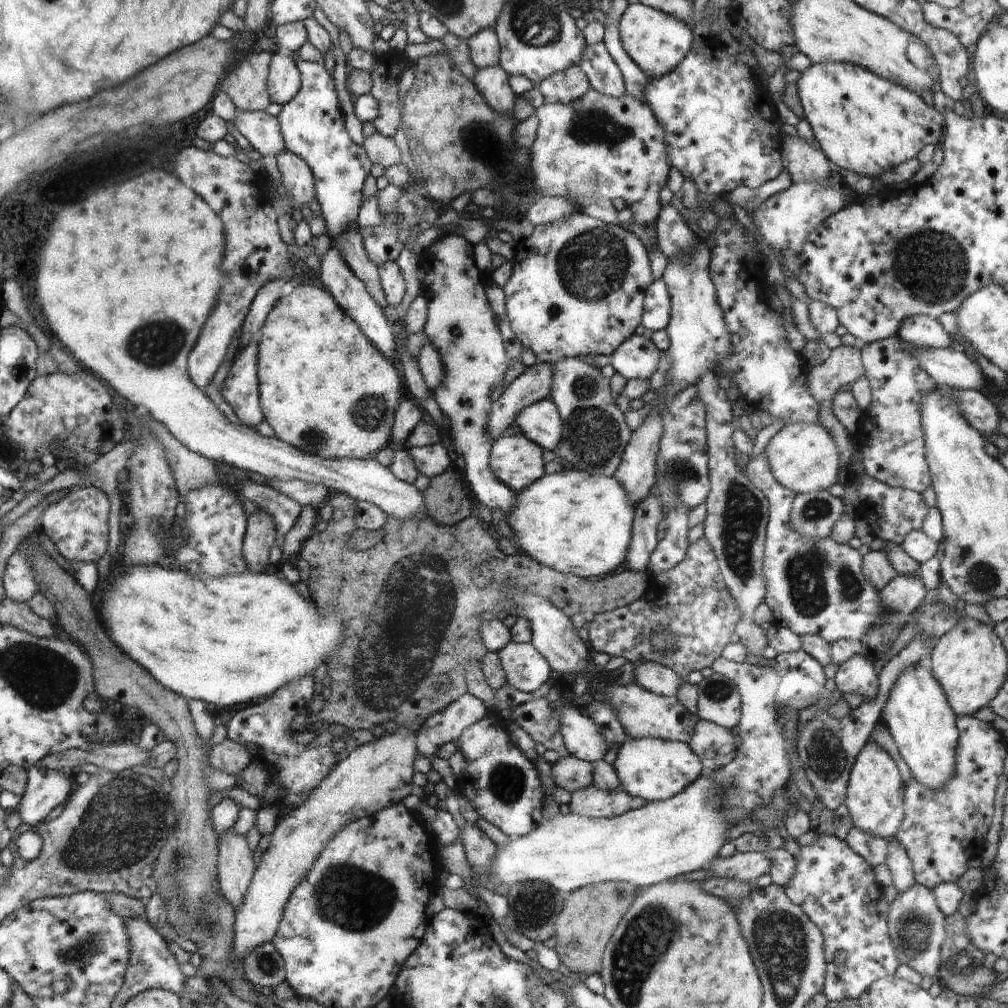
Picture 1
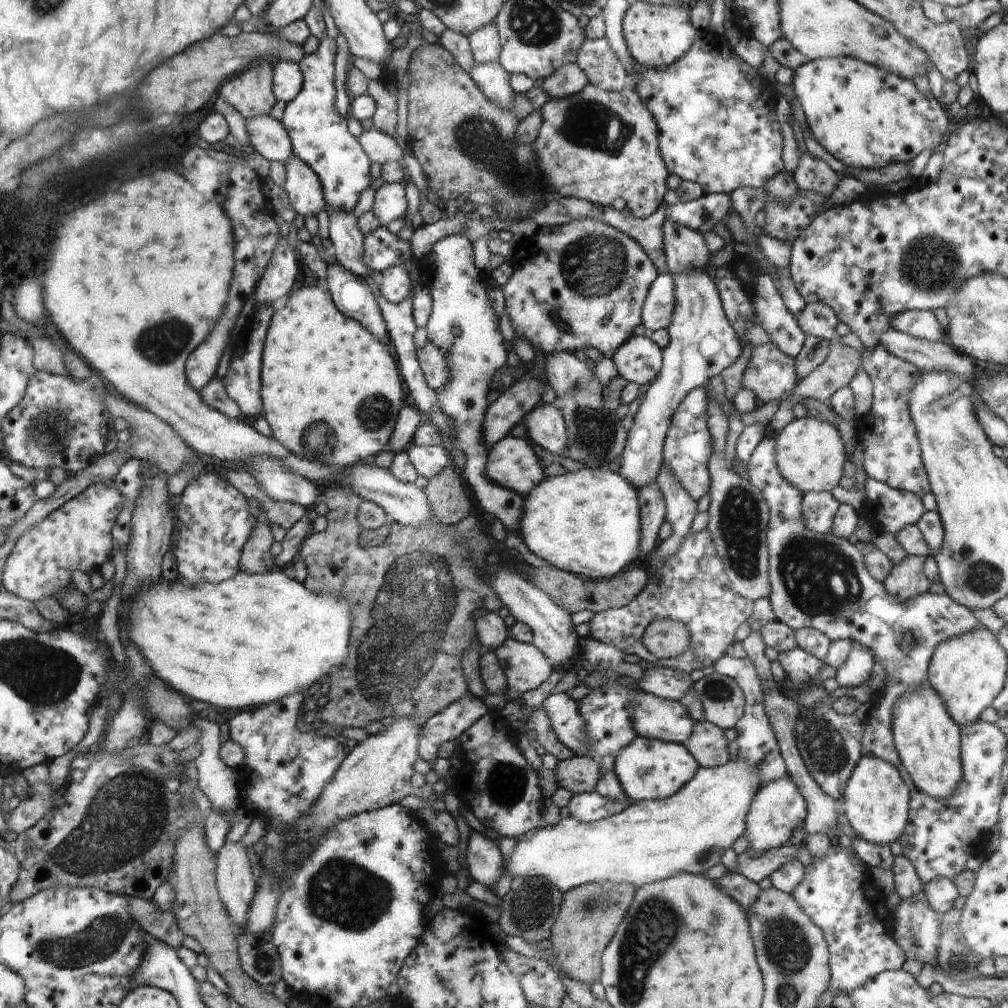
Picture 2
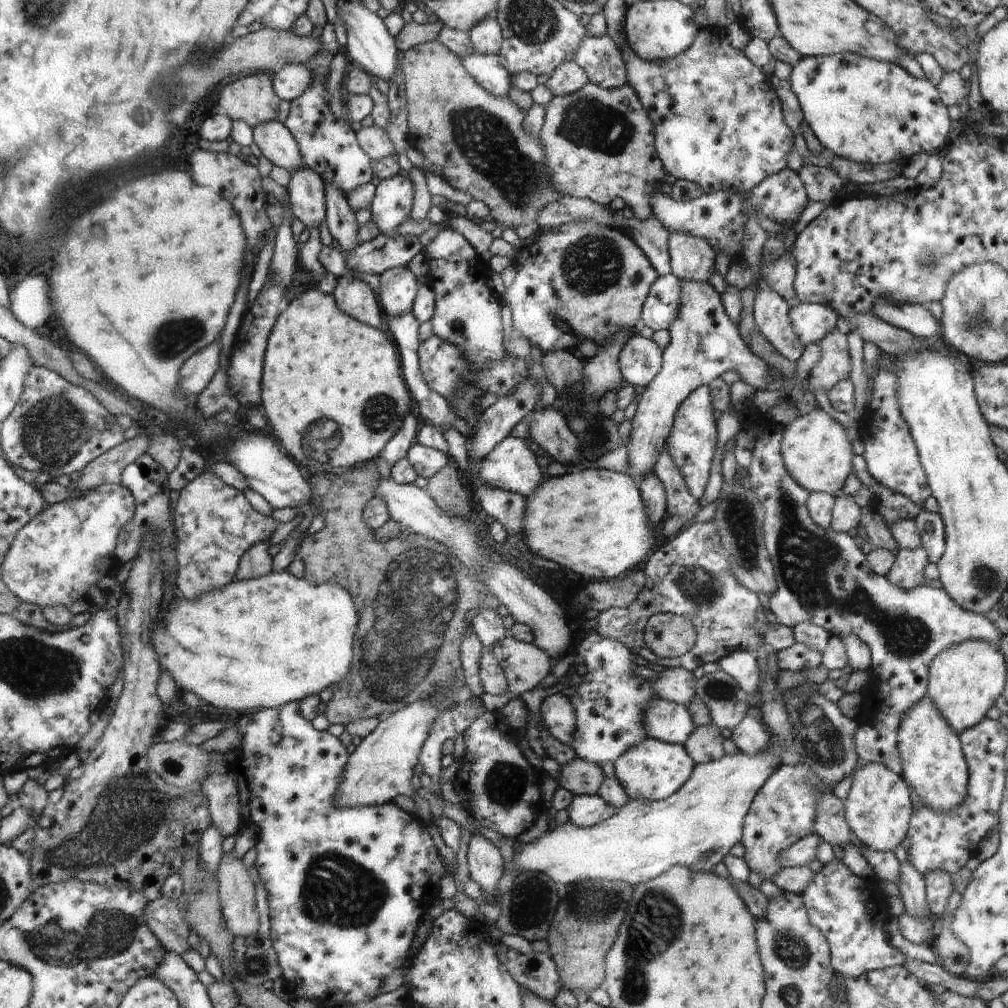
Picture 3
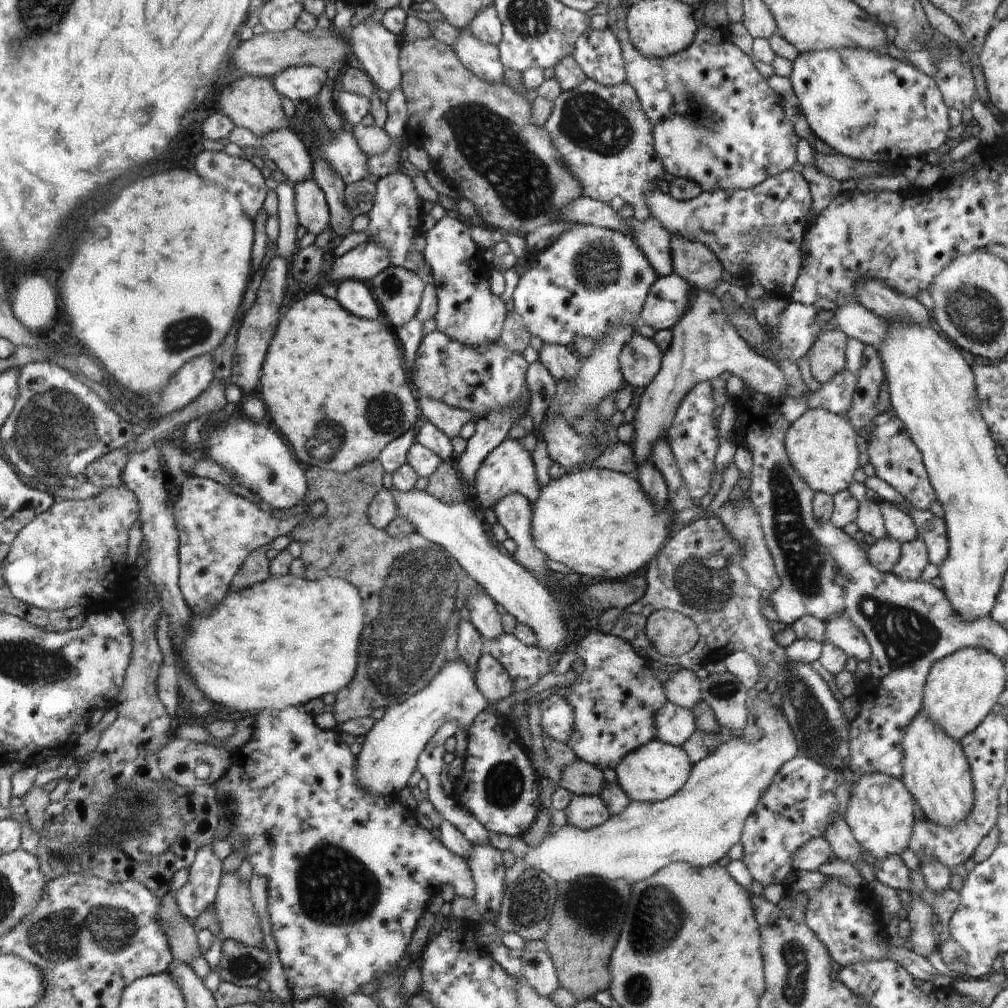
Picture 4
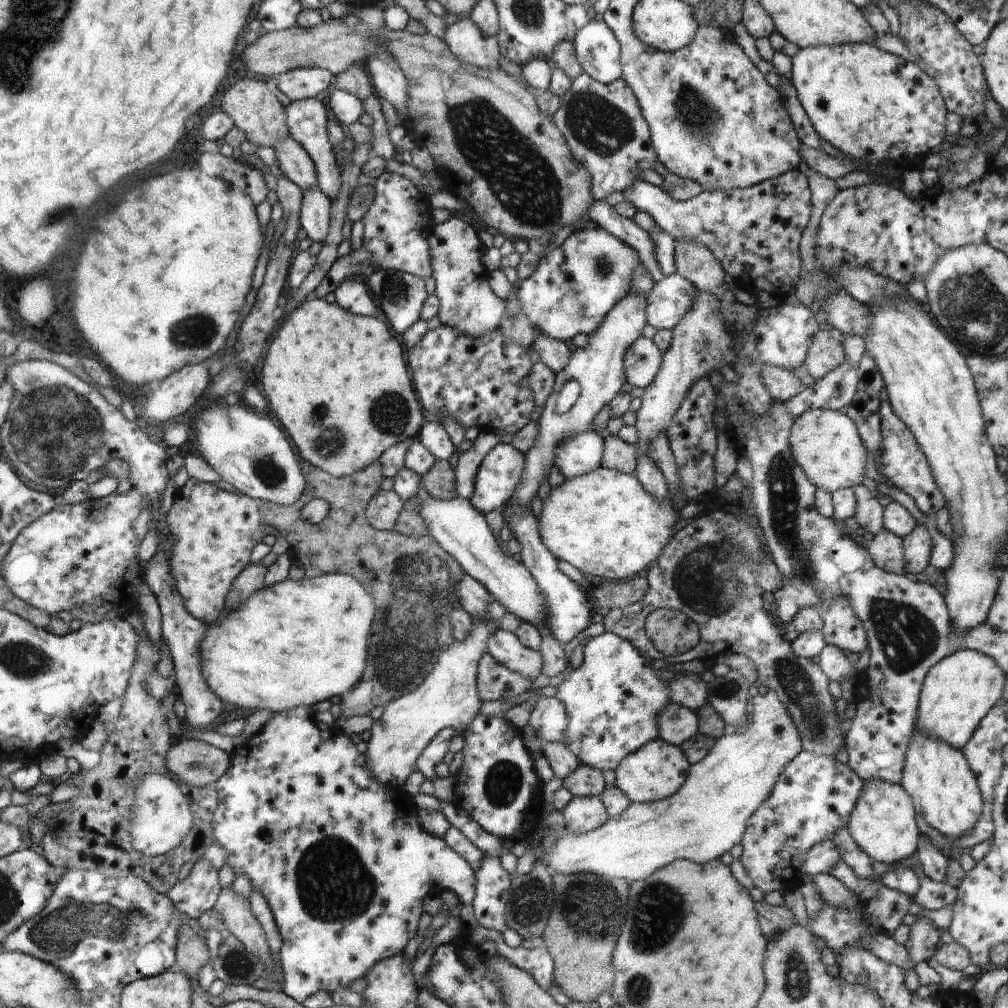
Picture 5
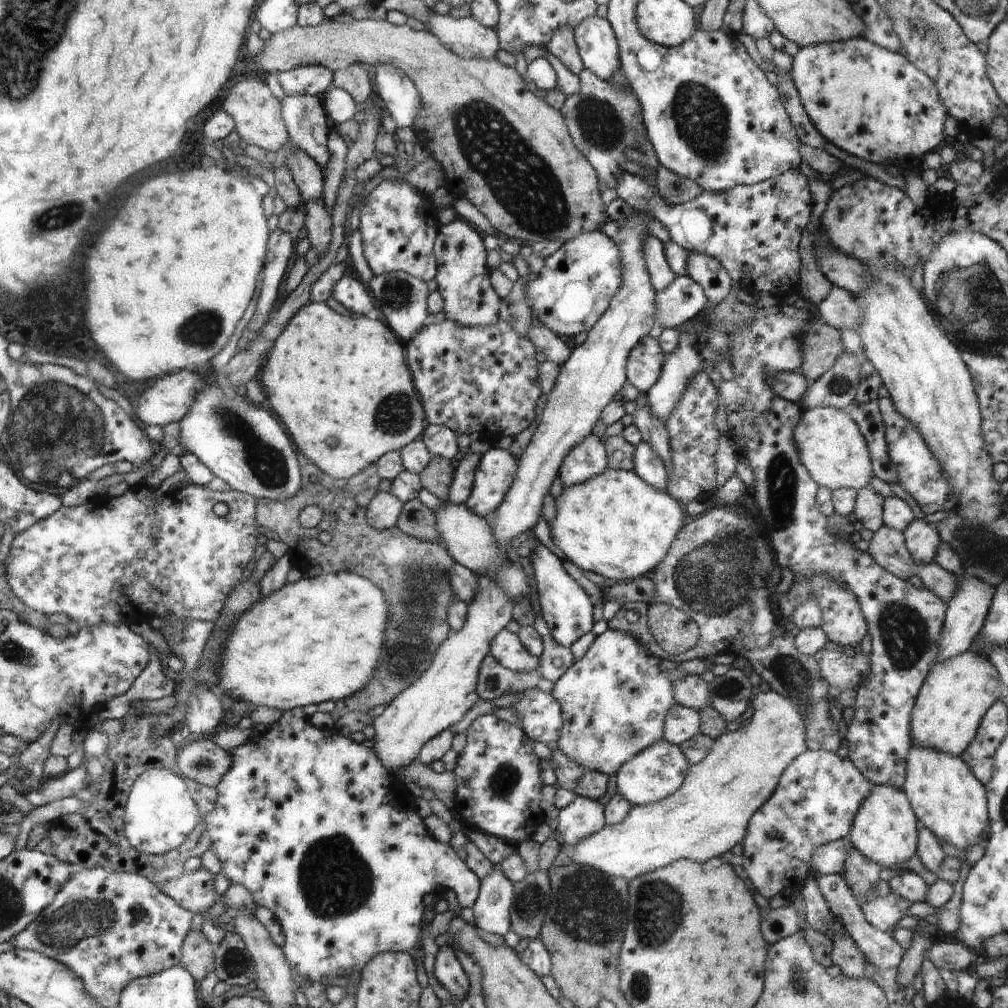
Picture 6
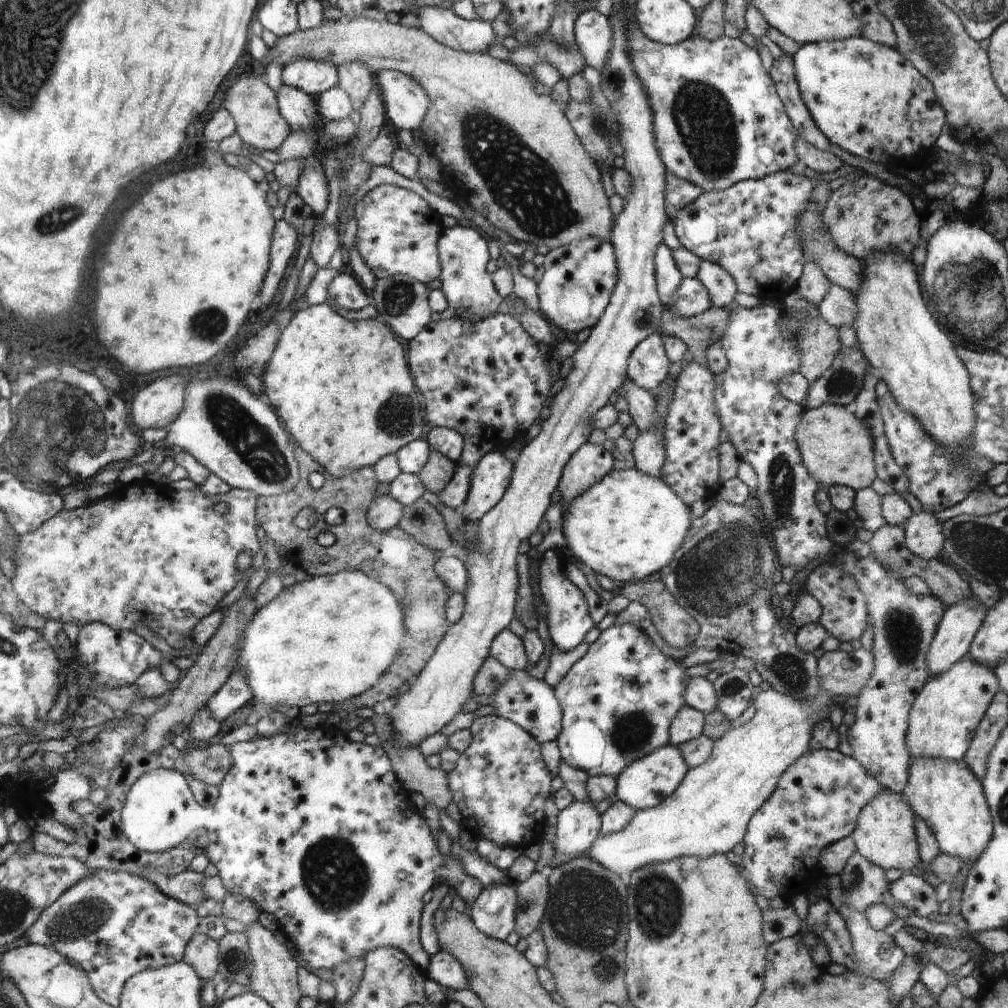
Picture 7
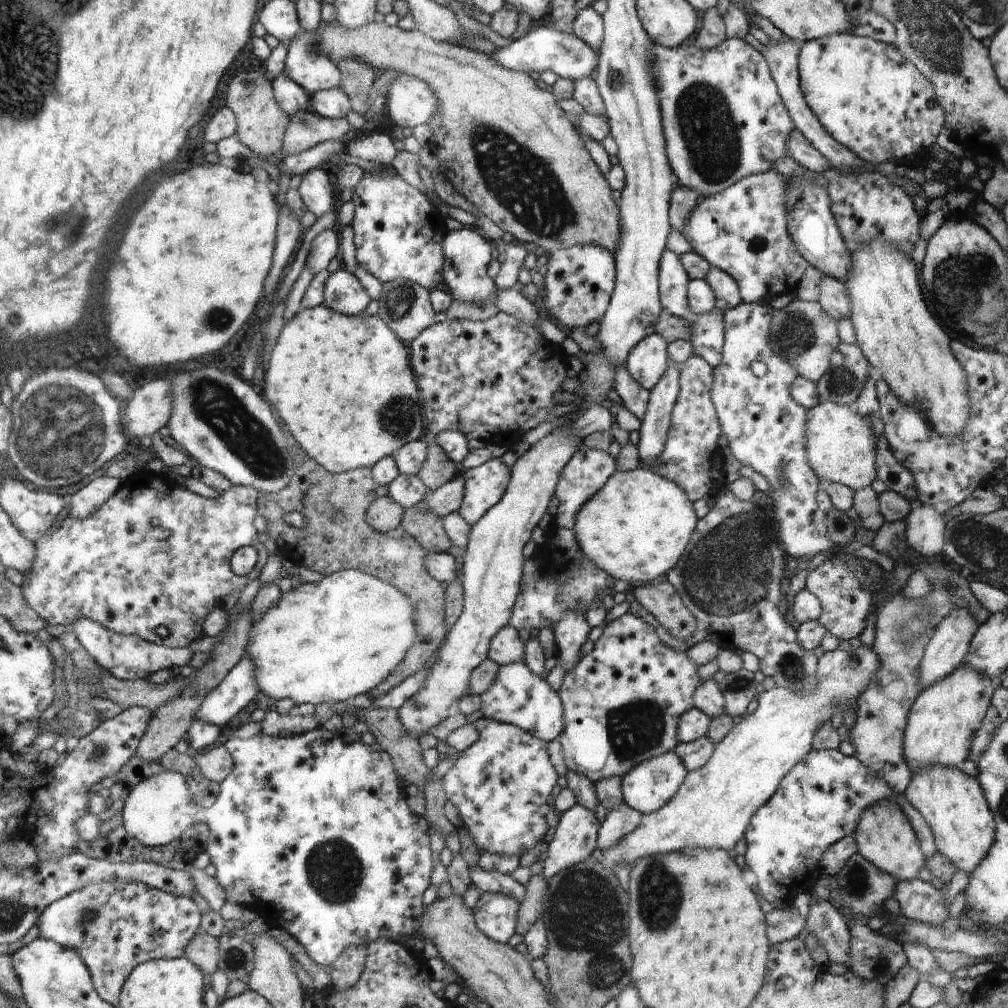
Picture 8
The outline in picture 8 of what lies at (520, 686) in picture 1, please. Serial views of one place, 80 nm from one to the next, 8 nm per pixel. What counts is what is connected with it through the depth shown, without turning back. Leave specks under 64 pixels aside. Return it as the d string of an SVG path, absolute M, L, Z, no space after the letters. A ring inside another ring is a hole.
M510 626L498 631L492 640L488 658L499 666L524 662L525 644L522 643L518 631Z

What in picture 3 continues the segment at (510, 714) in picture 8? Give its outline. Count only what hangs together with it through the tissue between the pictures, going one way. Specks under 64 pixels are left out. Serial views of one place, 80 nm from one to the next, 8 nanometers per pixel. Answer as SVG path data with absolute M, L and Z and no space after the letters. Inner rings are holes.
M560 692L545 696L541 703L541 715L550 734L556 740L565 745L572 744L576 735L577 715L568 697Z

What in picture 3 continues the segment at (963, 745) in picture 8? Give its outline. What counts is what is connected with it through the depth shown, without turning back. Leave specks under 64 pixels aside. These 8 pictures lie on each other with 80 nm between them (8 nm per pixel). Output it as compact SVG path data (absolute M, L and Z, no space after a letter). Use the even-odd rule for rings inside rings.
M968 639L942 651L929 667L928 695L937 705L938 710L949 721L953 729L960 734L966 729L976 727L986 717L986 712L995 706L996 699L1002 694L1007 679L1004 655L996 645L984 639Z

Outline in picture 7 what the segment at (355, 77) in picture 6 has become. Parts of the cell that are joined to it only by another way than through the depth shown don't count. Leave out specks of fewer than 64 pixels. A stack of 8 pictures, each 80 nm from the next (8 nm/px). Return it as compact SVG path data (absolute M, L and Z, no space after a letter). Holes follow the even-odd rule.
M356 62L343 64L338 68L338 76L337 86L349 93L354 110L359 111L376 84L376 73L368 65Z

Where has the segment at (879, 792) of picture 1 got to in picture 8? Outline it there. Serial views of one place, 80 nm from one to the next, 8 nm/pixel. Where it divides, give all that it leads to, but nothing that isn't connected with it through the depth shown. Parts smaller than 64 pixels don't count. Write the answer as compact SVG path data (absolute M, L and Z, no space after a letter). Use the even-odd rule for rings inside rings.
M892 799L866 810L852 835L856 839L858 852L866 860L889 873L890 876L899 878L900 881L916 877L918 870L924 864L924 853L920 852L921 846L918 846L920 841L916 838L916 830L906 816L906 812Z

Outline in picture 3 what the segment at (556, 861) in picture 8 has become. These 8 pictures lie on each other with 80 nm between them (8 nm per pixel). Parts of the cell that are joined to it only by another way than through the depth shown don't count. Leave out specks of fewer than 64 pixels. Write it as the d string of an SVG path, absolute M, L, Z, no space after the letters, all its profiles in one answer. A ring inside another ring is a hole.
M598 794L573 795L567 811L569 820L583 827L602 823L618 813L618 809L615 809L613 805Z

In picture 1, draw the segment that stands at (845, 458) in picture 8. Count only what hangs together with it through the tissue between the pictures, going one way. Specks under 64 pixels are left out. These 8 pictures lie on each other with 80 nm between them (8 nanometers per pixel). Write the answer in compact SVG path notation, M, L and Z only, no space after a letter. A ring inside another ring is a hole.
M788 423L771 439L765 448L770 468L776 480L796 494L828 491L840 478L840 458L832 436L820 423Z

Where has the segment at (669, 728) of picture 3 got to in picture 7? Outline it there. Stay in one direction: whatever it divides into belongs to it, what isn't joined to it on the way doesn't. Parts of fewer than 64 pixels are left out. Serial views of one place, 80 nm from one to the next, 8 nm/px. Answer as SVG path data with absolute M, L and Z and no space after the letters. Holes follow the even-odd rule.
M685 705L678 710L670 730L670 744L678 746L703 733L705 714Z

